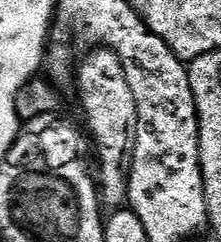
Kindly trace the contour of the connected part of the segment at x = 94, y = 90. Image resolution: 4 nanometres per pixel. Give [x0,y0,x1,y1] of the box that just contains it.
[76,48,136,208]

